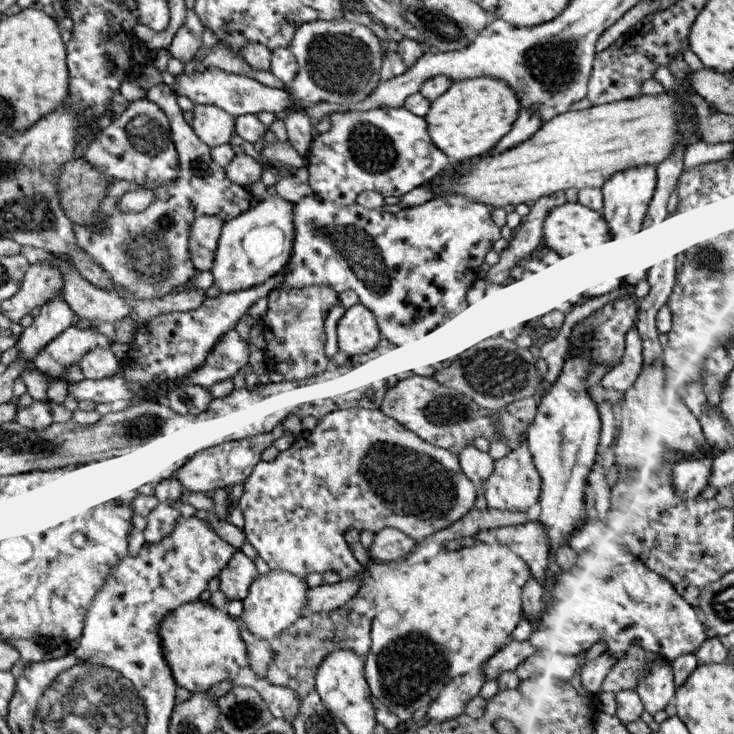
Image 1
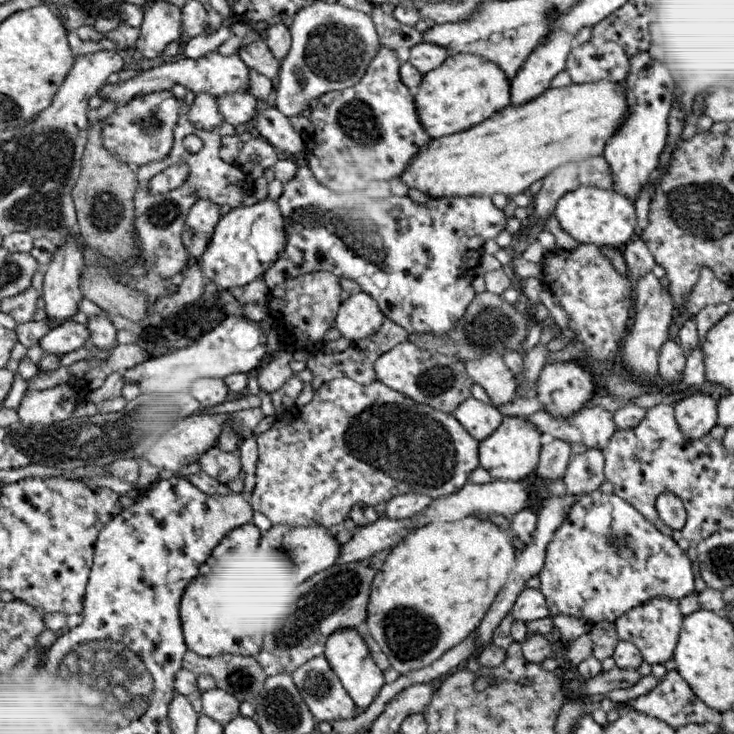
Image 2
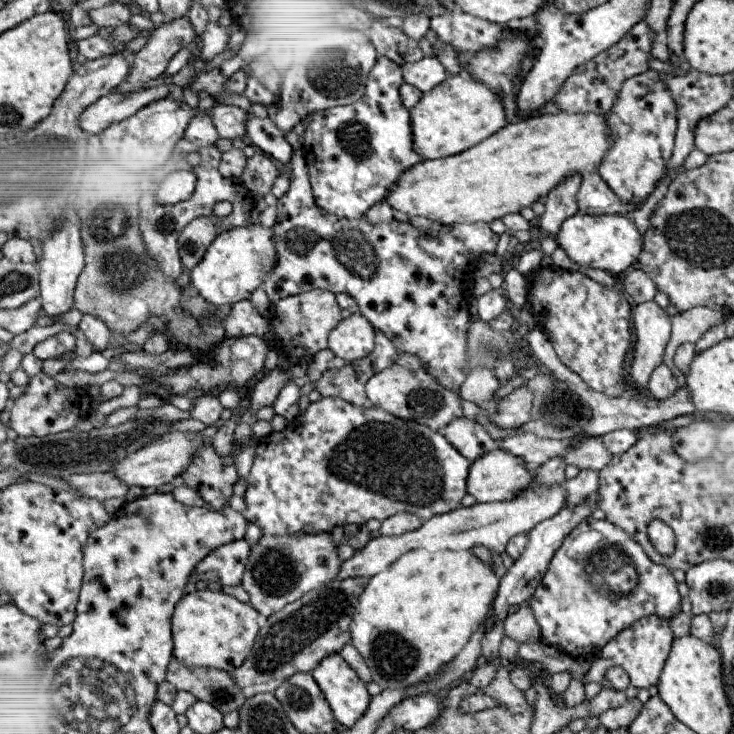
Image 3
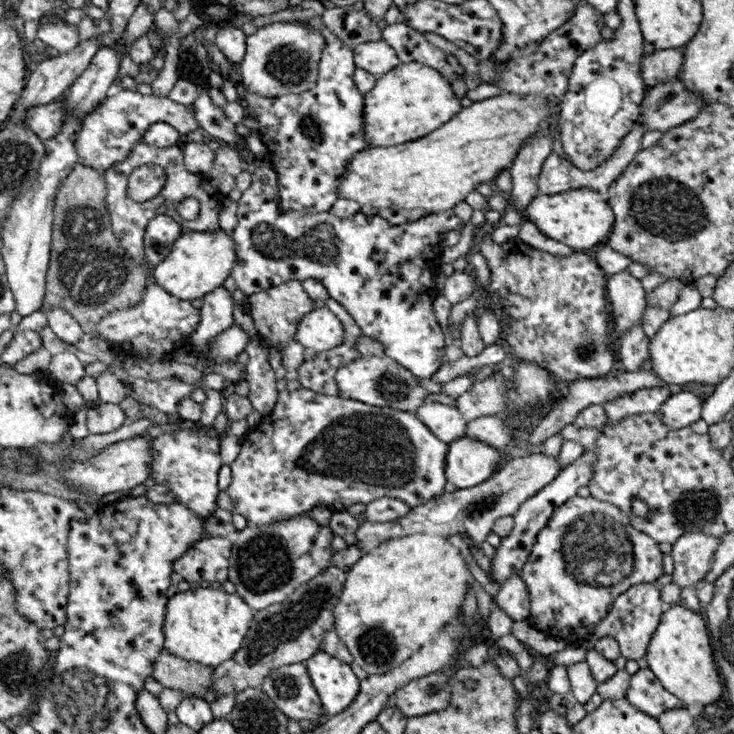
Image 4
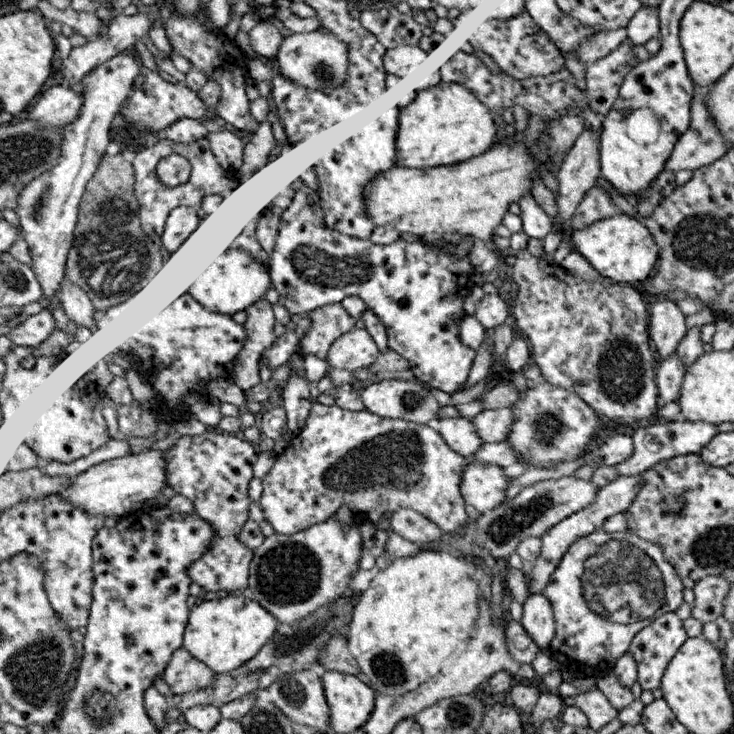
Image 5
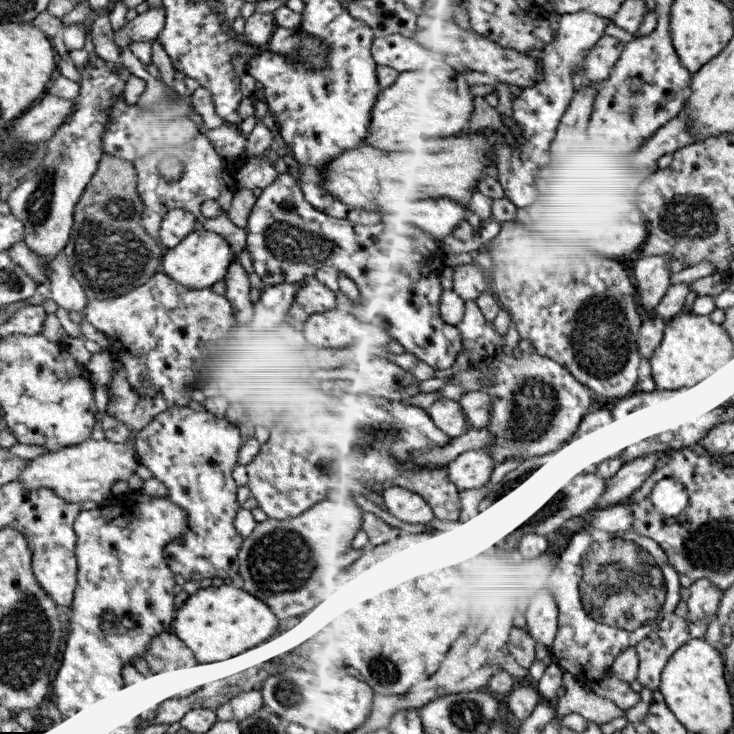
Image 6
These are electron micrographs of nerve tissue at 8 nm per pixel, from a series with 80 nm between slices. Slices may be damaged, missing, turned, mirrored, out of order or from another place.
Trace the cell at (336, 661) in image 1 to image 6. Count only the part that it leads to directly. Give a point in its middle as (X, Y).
(348, 700)

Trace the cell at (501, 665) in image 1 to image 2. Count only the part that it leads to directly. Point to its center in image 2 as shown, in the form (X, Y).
(530, 606)

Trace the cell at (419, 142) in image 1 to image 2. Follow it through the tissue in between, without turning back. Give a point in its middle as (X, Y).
(367, 134)

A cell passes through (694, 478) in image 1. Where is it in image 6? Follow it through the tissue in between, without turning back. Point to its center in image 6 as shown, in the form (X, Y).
(725, 439)

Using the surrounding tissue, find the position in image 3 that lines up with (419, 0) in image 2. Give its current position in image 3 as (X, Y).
(425, 21)

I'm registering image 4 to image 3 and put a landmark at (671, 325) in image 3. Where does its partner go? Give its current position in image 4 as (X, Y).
(643, 299)

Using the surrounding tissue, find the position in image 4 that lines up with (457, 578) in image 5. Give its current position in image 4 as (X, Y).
(435, 556)

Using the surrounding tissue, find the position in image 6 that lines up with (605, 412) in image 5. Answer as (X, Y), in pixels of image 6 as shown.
(590, 385)

